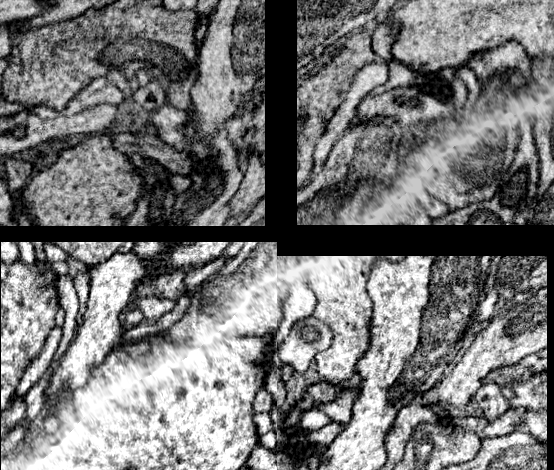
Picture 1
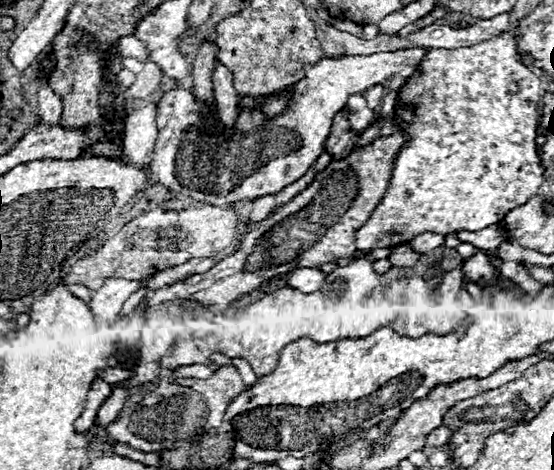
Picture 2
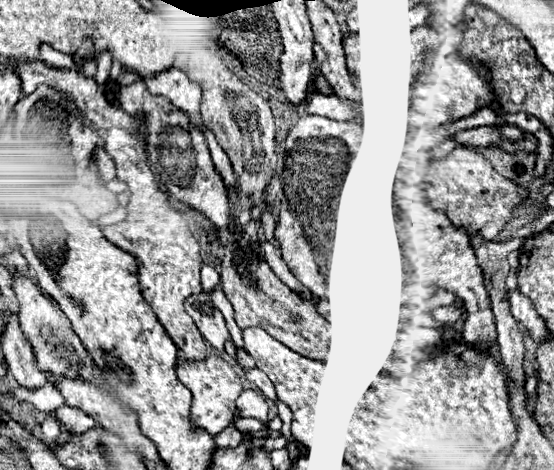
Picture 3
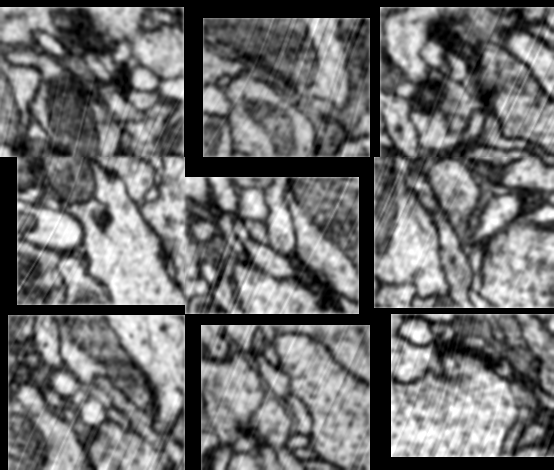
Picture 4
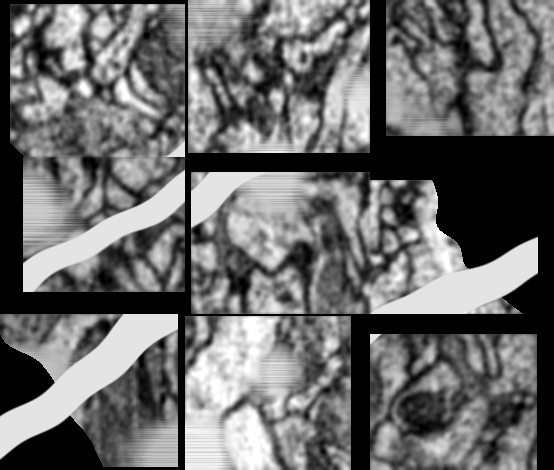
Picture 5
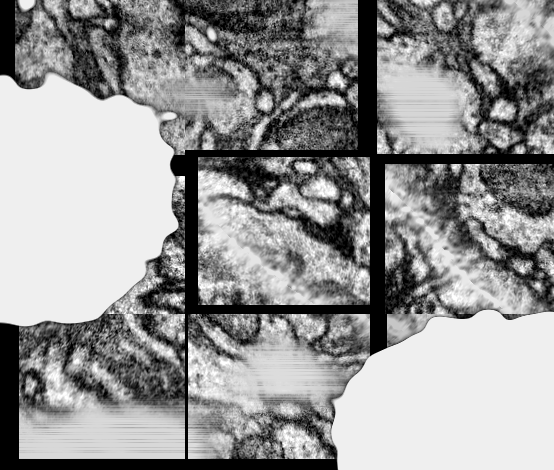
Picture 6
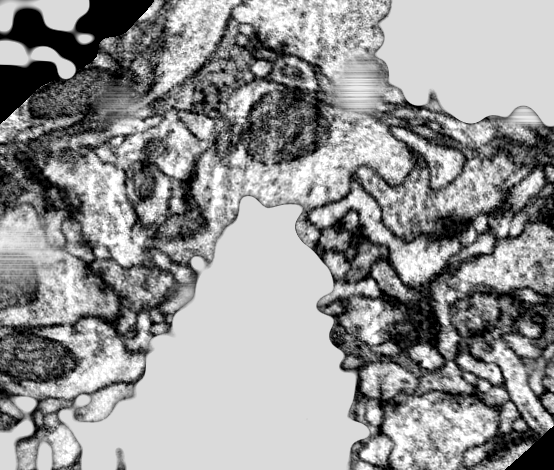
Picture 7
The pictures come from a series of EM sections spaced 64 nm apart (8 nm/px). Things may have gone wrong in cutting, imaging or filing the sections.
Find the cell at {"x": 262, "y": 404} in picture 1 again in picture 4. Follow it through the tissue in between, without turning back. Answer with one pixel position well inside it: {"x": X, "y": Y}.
{"x": 274, "y": 377}

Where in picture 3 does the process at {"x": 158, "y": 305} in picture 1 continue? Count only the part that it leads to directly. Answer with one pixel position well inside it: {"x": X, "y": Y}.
{"x": 441, "y": 300}

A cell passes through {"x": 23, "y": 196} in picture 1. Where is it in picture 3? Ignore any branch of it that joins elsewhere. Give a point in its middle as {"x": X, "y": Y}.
{"x": 480, "y": 199}

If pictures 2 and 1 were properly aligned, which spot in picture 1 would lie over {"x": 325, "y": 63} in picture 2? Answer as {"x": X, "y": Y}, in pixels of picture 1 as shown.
{"x": 109, "y": 265}

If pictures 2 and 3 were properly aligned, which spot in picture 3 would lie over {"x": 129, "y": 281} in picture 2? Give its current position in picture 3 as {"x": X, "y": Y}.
{"x": 203, "y": 112}

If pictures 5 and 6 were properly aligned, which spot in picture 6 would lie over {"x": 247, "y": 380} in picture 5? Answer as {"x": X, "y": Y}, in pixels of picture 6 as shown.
{"x": 269, "y": 422}

